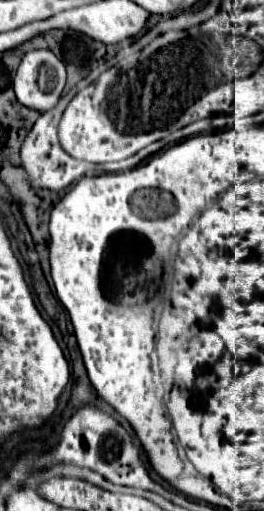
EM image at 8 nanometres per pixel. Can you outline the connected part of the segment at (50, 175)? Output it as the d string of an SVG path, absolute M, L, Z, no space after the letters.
M65 96L55 108L43 112L43 114L39 116L39 120L33 124L33 128L27 132L25 140L21 142L21 150L19 150L21 166L23 166L25 172L27 172L27 182L29 182L31 188L45 188L45 190L59 192L59 190L67 188L69 184L73 184L73 180L79 180L81 176L85 176L87 170L89 170L89 172L121 172L121 170L127 170L127 168L137 166L143 158L147 158L149 154L155 154L157 150L161 150L161 148L165 148L165 146L169 146L169 144L175 144L175 142L179 142L179 140L183 140L183 138L189 138L189 136L195 136L195 134L201 134L201 132L213 132L213 130L227 128L227 126L231 126L231 122L233 122L233 116L229 116L229 114L219 114L219 116L211 116L211 118L205 118L205 120L197 120L197 122L185 126L183 130L177 130L175 134L169 134L169 136L165 136L163 140L157 140L155 144L145 146L143 150L139 150L137 154L133 154L129 160L121 160L121 162L113 162L113 164L97 164L97 166L95 166L95 164L89 164L89 162L81 162L81 160L71 158L69 154L65 154L65 152L61 150L61 146L59 146L59 142L57 142L57 124L59 124L59 118L61 118L61 114L63 114L63 110L65 110L67 100L69 100L69 96Z

